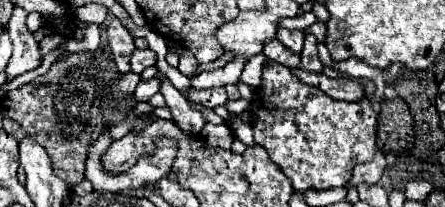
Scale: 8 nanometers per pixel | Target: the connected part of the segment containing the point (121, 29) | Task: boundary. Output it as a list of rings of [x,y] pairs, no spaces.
[[[111,18],[105,34],[107,34],[107,40],[109,40],[109,48],[113,52],[113,60],[117,64],[117,70],[119,72],[129,72],[127,58],[135,50],[133,36],[127,32],[127,28],[121,24],[119,18]]]

